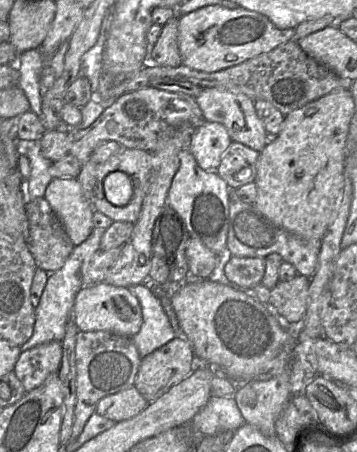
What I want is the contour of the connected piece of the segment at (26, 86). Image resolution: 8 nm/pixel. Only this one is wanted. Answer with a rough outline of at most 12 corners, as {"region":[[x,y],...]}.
{"region":[[40,47],[19,54],[18,87],[40,120],[44,90]]}

